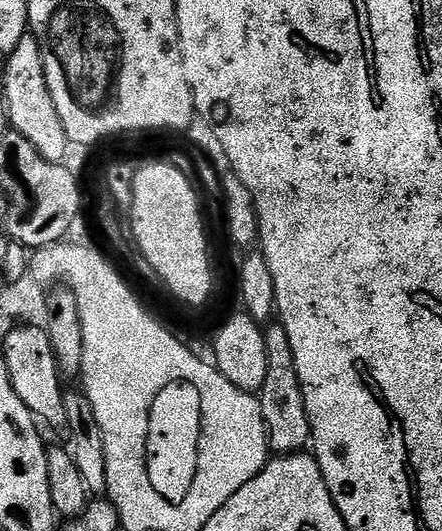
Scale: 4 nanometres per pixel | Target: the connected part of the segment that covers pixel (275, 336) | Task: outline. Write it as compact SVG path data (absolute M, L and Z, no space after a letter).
M273 323L264 330L267 347L267 379L259 394L265 426L269 432L269 447L274 454L300 453L310 444L309 416L305 410L299 374L295 371L295 355L291 351L291 339L280 323Z

